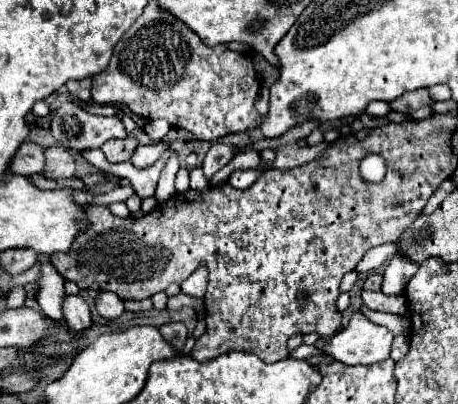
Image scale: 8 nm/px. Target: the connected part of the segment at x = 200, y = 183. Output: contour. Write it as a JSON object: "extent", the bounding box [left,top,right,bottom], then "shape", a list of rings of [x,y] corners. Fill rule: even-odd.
{"extent":[189,168,208,189],"shape":[[[195,168],[189,172],[190,189],[204,189],[208,186],[208,179],[205,177],[201,168]]]}

